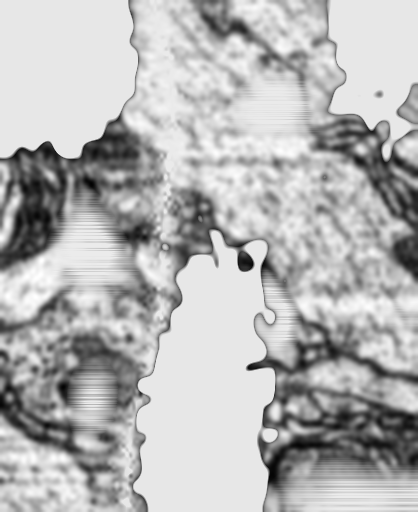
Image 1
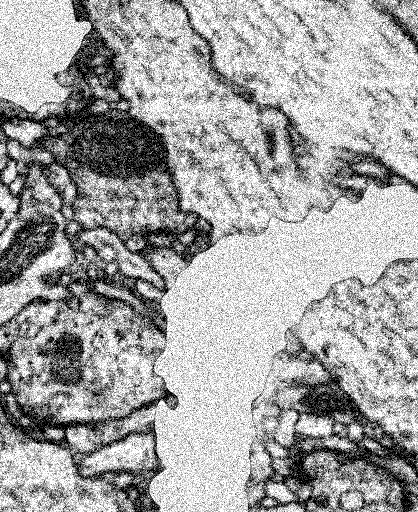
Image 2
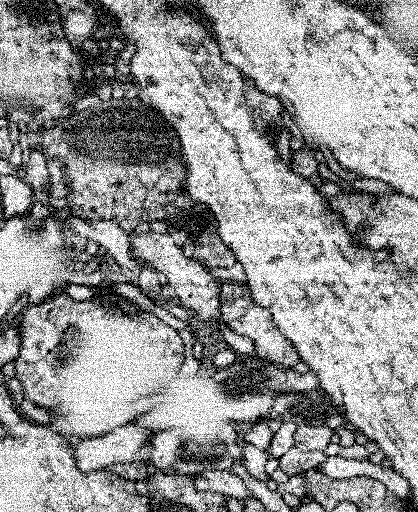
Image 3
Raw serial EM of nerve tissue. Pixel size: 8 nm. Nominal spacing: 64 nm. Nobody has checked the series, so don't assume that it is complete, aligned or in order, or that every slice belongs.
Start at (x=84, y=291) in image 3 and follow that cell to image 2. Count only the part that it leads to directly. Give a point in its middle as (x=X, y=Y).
(x=13, y=270)

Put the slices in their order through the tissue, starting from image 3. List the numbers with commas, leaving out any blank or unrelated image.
3, 2, 1

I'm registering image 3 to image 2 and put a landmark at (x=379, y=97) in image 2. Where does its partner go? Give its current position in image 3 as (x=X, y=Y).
(x=376, y=108)

